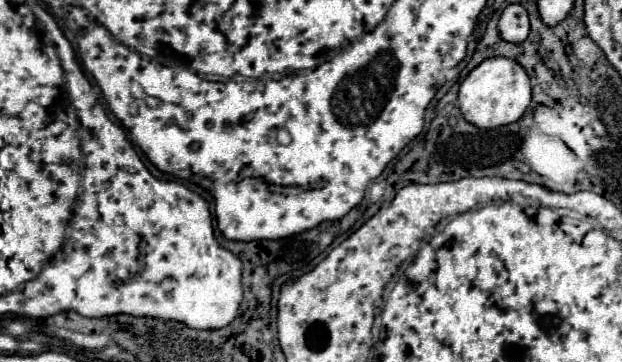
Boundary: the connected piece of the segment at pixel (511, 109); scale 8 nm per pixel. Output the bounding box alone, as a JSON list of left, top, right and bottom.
[458,57,532,129]

